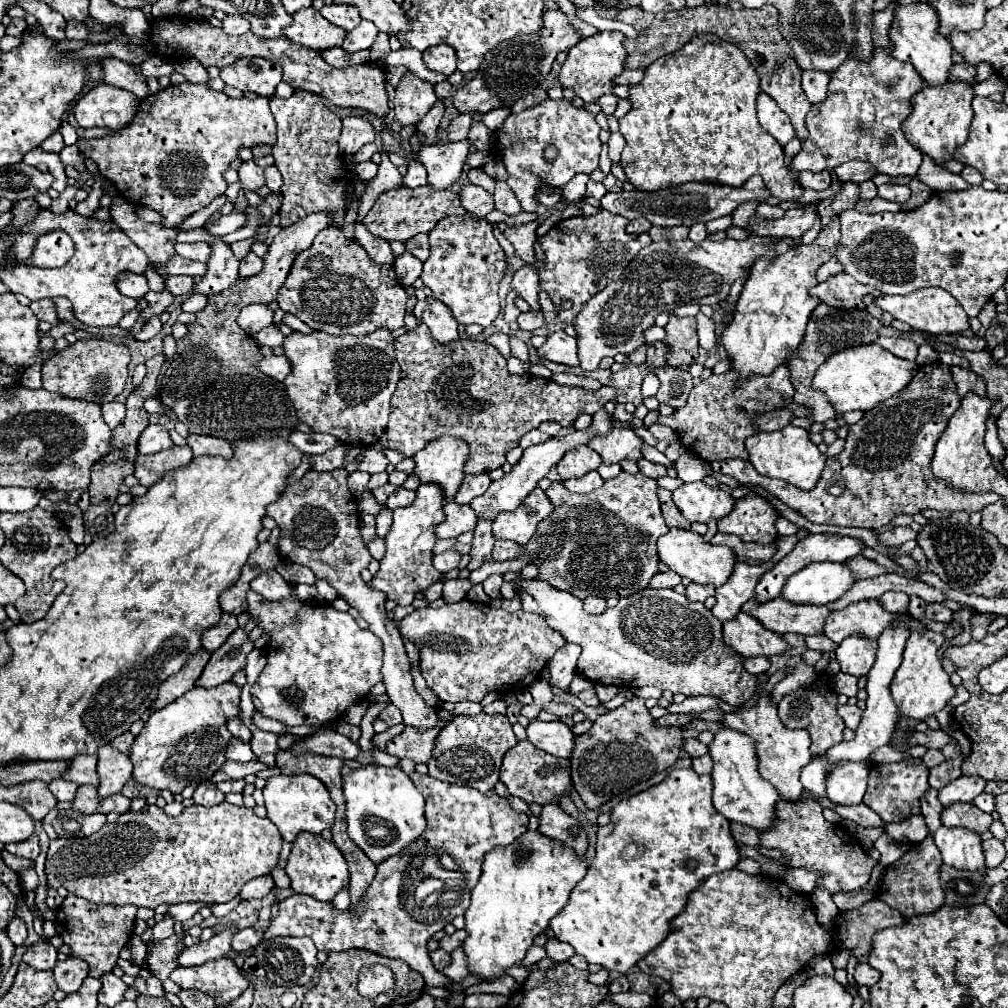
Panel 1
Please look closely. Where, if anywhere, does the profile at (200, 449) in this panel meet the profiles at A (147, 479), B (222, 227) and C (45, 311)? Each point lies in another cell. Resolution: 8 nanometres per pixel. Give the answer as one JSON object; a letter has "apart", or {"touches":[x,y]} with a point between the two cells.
{"A":{"touches":[191,449]},"B":"apart","C":"apart"}

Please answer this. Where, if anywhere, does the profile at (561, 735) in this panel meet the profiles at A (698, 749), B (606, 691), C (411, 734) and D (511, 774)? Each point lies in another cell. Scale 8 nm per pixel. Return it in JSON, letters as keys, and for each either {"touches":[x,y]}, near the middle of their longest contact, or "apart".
{"A":"apart","B":"apart","C":"apart","D":{"touches":[546,752]}}

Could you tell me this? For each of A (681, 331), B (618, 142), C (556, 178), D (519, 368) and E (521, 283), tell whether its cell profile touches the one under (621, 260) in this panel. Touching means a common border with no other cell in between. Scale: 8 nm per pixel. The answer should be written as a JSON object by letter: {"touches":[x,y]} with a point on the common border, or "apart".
{"A":"apart","B":"apart","C":"apart","D":"apart","E":{"touches":[538,276]}}

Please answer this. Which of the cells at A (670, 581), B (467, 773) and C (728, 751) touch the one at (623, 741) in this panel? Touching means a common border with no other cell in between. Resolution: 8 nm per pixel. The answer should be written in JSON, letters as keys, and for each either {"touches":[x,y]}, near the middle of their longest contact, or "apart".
{"A":"apart","B":"apart","C":"apart"}

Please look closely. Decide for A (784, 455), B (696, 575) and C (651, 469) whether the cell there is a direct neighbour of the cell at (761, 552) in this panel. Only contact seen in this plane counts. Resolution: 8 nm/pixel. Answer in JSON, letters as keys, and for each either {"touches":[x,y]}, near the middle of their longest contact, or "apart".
{"A":"apart","B":{"touches":[728,548]},"C":"apart"}

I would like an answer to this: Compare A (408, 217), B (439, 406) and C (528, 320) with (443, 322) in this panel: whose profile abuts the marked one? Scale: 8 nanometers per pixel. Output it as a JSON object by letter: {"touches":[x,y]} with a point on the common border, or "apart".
{"A":"apart","B":{"touches":[435,340]},"C":"apart"}

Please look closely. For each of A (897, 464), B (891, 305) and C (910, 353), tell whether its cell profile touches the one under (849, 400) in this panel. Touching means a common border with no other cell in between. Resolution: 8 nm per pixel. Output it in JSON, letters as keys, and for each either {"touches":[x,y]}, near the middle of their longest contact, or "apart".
{"A":{"touches":[893,394]},"B":"apart","C":{"touches":[894,354]}}

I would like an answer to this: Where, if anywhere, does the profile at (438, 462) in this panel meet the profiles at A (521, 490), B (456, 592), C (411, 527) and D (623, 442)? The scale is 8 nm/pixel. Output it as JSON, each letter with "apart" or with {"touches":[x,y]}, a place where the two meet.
{"A":"apart","B":"apart","C":{"touches":[438,486]},"D":"apart"}

